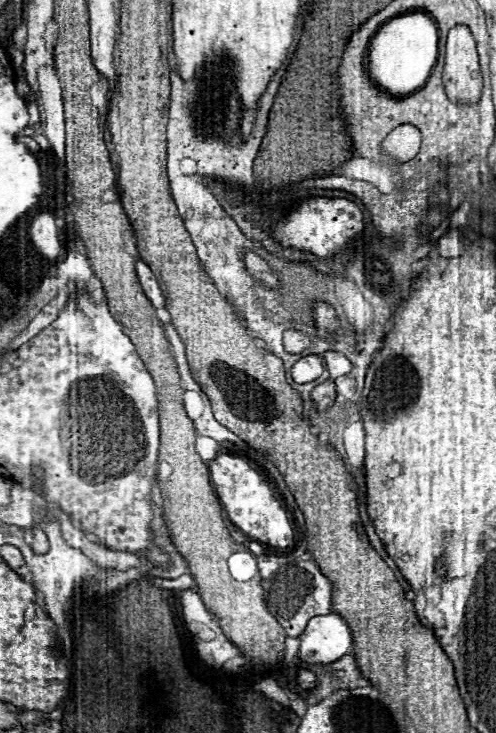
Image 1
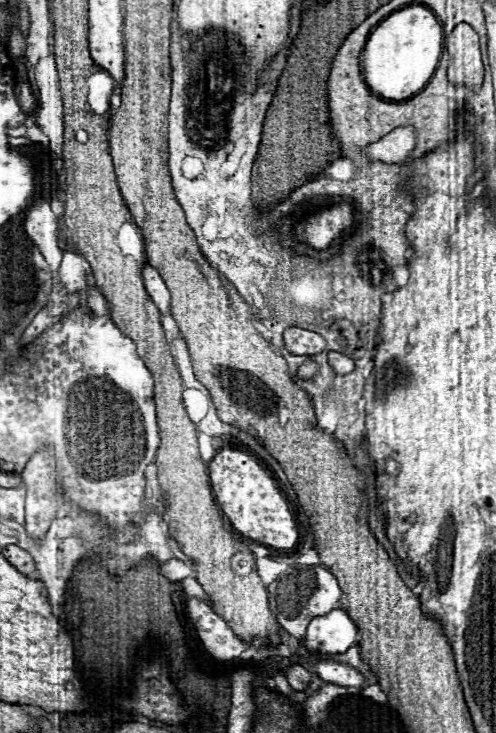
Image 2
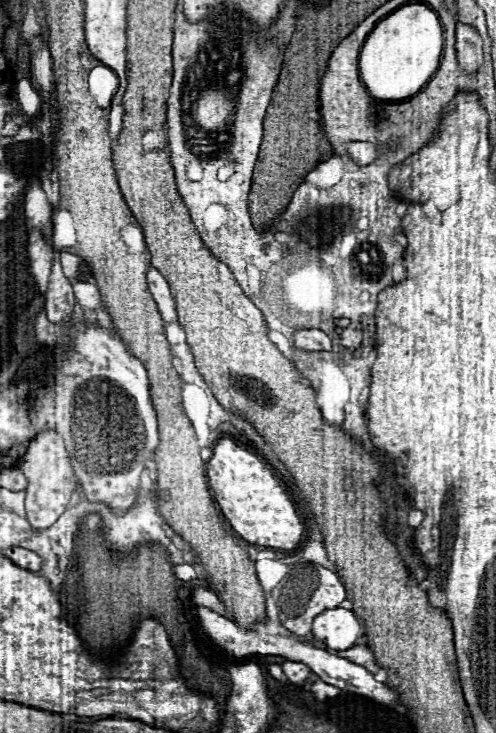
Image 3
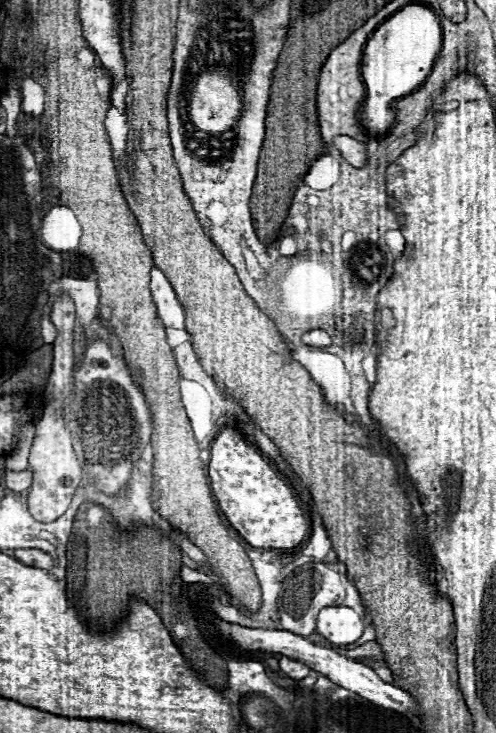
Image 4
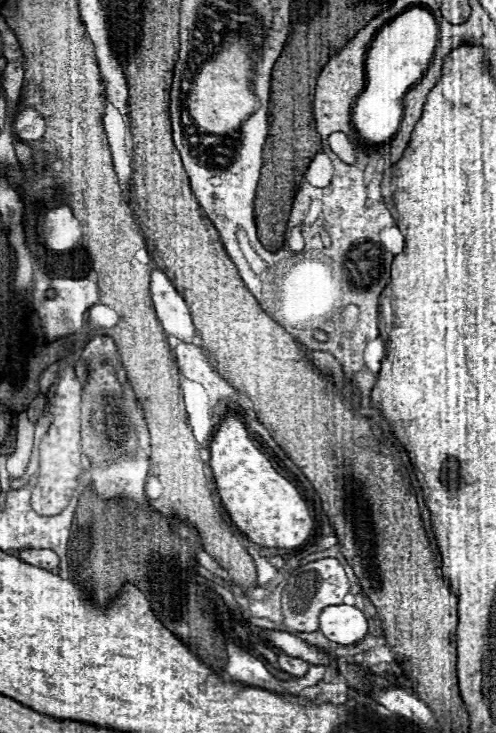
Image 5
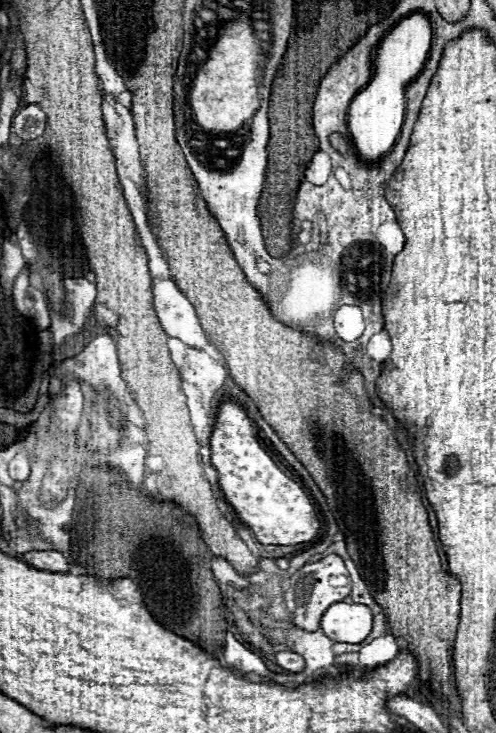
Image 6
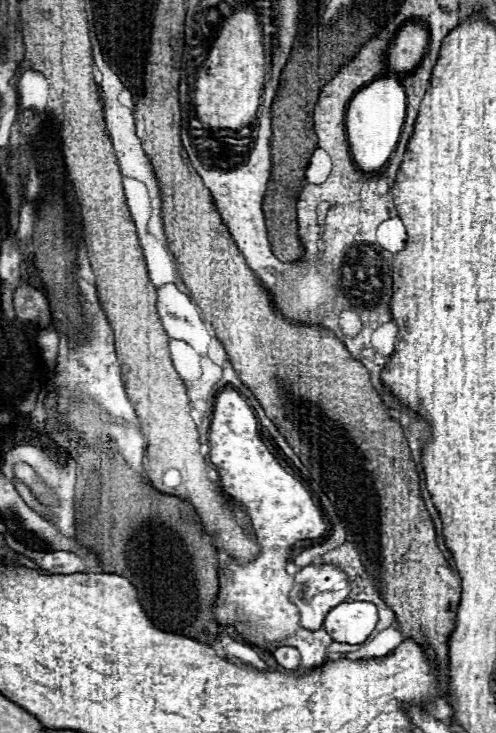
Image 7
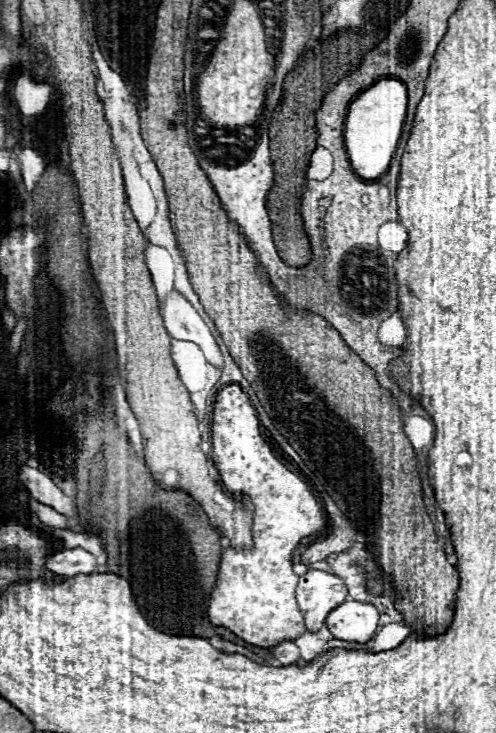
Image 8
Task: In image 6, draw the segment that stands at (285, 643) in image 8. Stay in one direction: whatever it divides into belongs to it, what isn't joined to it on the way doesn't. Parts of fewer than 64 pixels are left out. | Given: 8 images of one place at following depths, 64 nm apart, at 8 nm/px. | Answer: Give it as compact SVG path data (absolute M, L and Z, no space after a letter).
M280 650L276 654L276 662L288 672L300 672L304 668L304 658L292 650Z

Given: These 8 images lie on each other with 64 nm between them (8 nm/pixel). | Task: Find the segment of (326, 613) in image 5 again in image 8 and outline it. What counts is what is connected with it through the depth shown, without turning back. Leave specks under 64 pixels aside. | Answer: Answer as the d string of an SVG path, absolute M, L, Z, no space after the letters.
M348 600L328 614L326 624L336 640L368 642L378 628L378 610L372 604Z

